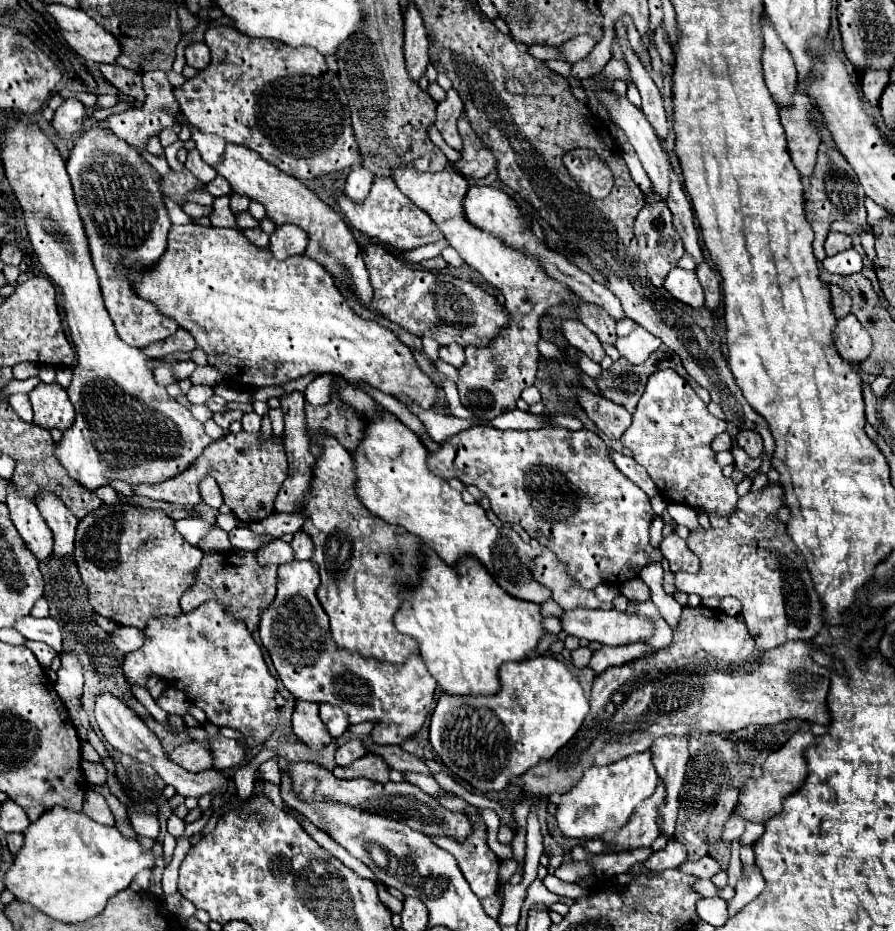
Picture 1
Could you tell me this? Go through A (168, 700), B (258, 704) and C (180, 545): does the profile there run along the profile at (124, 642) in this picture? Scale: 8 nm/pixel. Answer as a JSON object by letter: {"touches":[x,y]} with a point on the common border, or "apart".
{"A":"apart","B":{"touches":[141,646]},"C":{"touches":[132,626]}}

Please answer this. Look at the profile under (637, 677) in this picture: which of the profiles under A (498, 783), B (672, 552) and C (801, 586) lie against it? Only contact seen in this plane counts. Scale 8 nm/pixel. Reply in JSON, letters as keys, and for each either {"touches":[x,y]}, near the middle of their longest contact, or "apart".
{"A":{"touches":[566,743]},"B":"apart","C":{"touches":[772,647]}}

